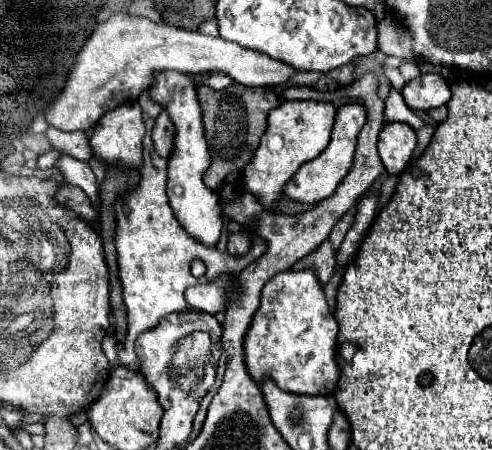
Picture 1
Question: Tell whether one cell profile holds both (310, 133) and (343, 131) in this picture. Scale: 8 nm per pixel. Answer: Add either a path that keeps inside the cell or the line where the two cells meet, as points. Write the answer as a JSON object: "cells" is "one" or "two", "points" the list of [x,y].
{"cells":"two","points":[[283,195],[285,183],[295,175],[298,168],[307,163],[307,161],[312,161],[315,157],[321,155],[331,142],[338,107]]}

